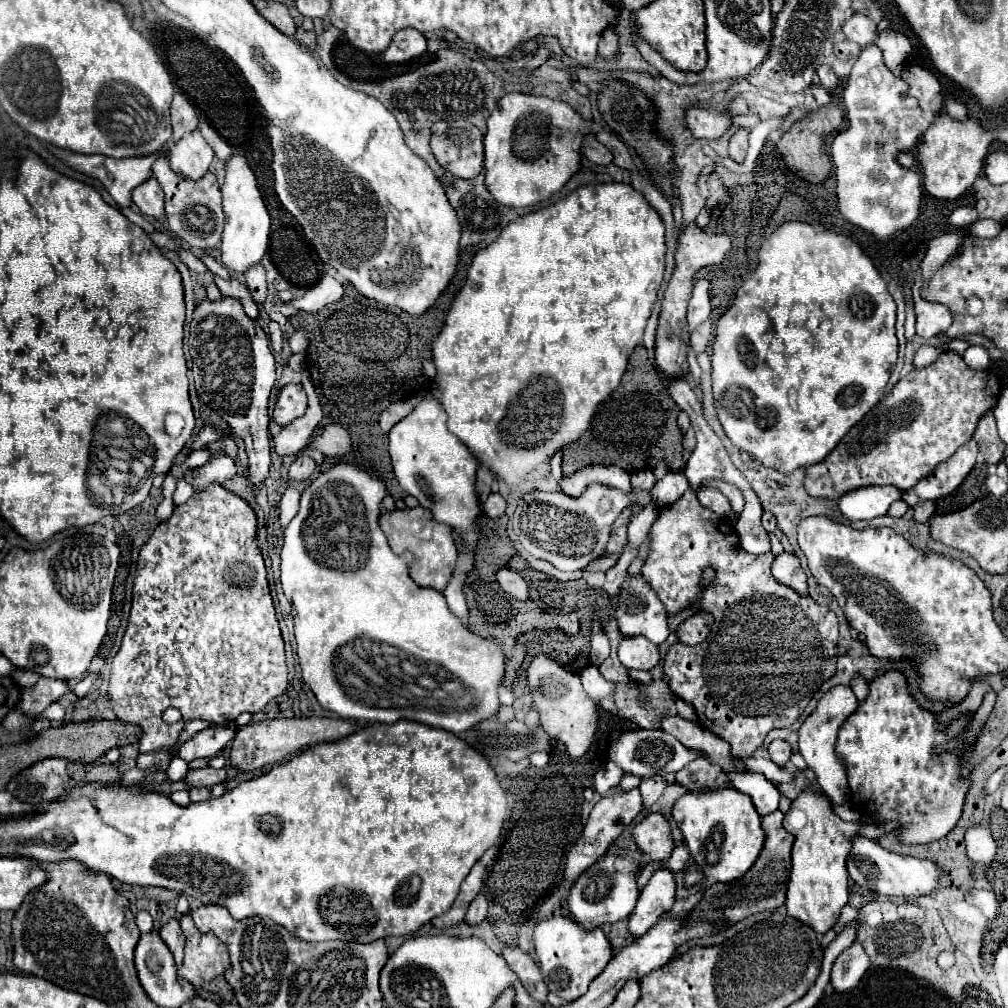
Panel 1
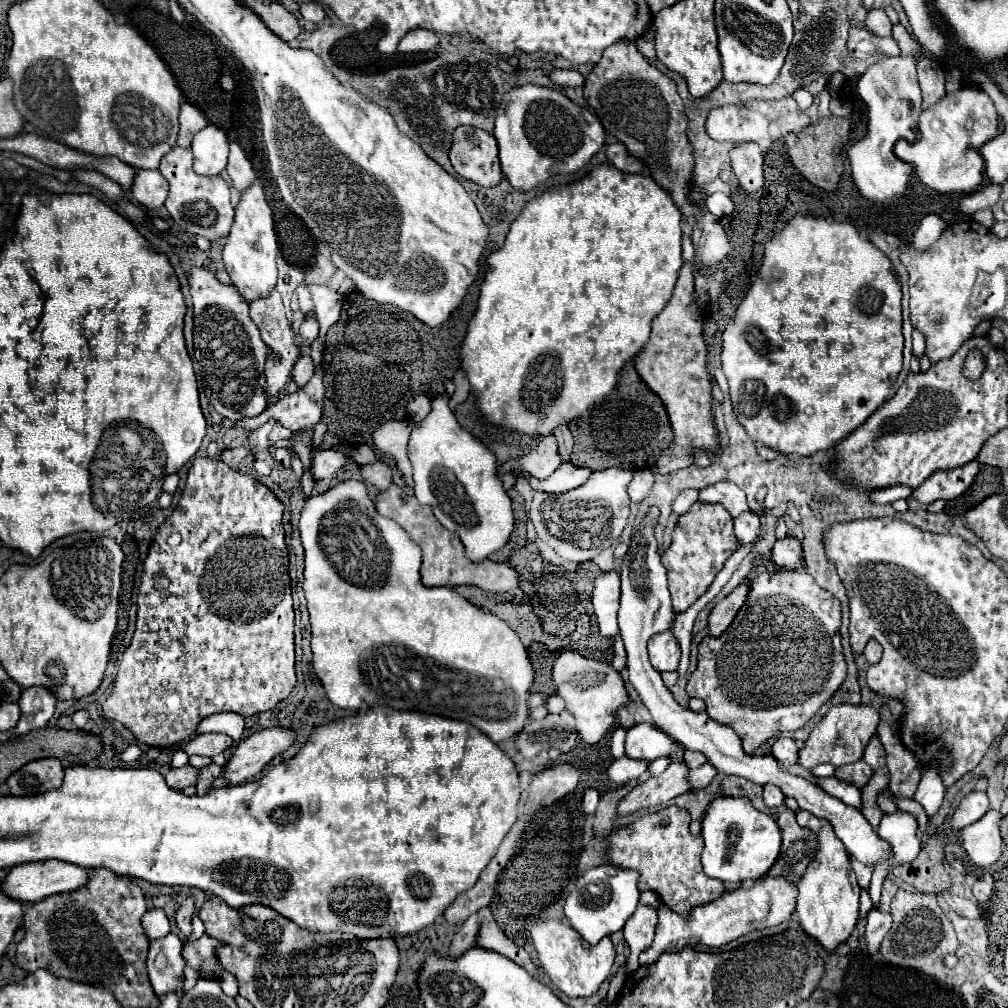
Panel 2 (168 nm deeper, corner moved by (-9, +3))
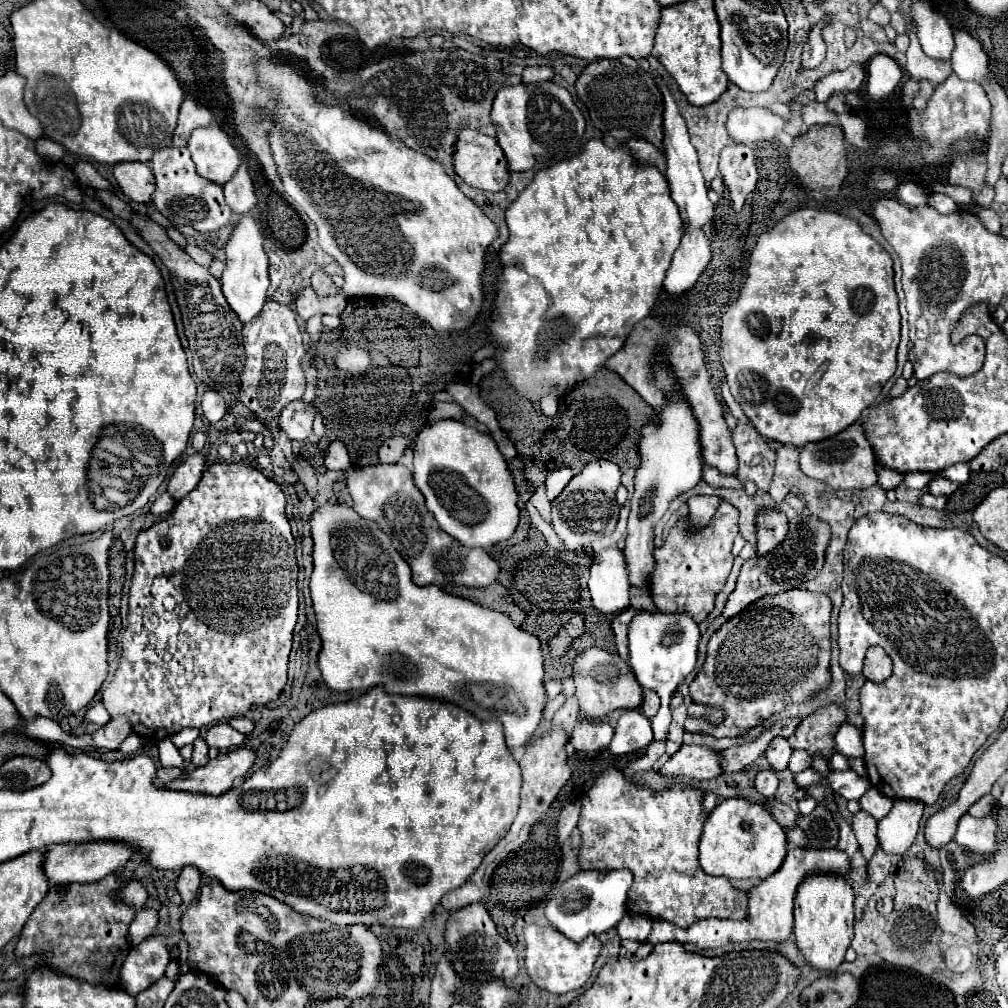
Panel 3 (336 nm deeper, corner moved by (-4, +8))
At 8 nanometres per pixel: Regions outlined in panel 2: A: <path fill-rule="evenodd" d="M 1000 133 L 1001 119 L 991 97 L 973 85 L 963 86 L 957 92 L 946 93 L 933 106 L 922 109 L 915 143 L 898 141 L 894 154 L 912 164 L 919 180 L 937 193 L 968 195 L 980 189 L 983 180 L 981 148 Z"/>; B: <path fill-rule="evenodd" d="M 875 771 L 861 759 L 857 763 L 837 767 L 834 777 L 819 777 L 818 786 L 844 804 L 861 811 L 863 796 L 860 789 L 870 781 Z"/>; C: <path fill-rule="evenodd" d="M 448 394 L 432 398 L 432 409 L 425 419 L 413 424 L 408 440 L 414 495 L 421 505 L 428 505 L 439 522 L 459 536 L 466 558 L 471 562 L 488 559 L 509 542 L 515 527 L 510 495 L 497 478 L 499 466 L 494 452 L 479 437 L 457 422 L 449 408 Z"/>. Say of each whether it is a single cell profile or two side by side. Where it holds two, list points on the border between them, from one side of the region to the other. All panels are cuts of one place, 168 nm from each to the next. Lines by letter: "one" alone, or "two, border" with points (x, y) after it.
A: one
B: two, border (834, 777), (852, 783), (859, 790)
C: one

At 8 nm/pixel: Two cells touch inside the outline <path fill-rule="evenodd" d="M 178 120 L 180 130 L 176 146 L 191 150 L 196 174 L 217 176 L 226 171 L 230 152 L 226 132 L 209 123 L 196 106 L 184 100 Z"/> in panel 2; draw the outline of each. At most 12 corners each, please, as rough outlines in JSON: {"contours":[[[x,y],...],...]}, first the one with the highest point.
{"contours":[[[182,101],[176,146],[190,149],[197,132],[210,124],[196,106]],[[207,125],[191,141],[193,170],[226,171],[230,141]]]}

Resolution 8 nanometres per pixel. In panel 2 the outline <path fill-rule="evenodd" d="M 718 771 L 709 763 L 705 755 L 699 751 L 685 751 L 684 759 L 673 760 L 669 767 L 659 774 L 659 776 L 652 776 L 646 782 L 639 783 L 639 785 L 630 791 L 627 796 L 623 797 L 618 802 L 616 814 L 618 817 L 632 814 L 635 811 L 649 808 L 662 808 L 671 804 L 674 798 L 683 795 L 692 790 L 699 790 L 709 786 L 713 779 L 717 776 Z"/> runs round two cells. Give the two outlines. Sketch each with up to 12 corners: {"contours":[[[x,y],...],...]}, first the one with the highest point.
{"contours":[[[685,751],[692,790],[709,786],[718,771],[699,751]],[[686,759],[639,783],[618,802],[621,817],[668,806],[692,791]]]}

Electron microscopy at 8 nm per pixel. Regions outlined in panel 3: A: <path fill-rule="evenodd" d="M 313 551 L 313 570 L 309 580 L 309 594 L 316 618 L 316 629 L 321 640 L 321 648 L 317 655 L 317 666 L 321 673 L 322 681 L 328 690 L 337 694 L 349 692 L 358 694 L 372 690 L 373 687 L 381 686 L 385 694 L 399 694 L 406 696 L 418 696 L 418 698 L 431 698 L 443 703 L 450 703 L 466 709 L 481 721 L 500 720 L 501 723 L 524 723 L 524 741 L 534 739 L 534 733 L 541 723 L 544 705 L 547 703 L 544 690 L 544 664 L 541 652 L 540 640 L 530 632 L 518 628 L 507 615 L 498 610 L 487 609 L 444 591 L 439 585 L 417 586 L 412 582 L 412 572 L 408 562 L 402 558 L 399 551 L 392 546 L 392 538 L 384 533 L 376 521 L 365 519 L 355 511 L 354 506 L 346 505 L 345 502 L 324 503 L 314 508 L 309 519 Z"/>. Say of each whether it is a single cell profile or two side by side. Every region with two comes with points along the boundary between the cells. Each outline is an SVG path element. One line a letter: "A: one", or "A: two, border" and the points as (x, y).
A: one

